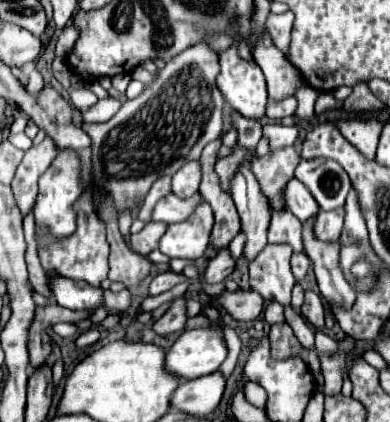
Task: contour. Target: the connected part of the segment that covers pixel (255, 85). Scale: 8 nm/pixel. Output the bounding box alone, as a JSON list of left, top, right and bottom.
[218,45,266,119]

